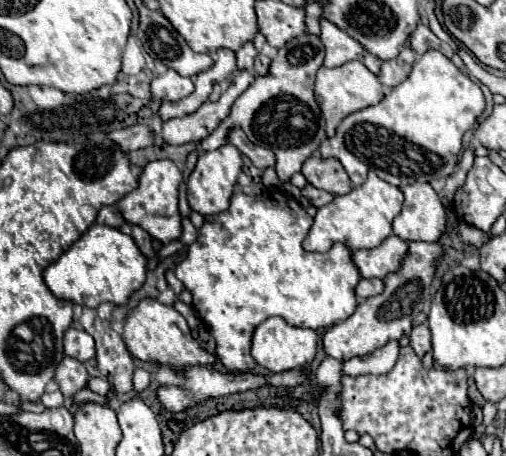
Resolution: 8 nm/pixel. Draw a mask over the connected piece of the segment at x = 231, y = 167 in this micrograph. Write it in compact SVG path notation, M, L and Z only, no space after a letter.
M226 143L216 151L206 151L198 159L196 169L192 171L192 175L188 179L188 203L190 203L190 207L202 215L216 215L216 213L228 209L232 189L236 185L240 171L242 171L242 153L234 145Z

